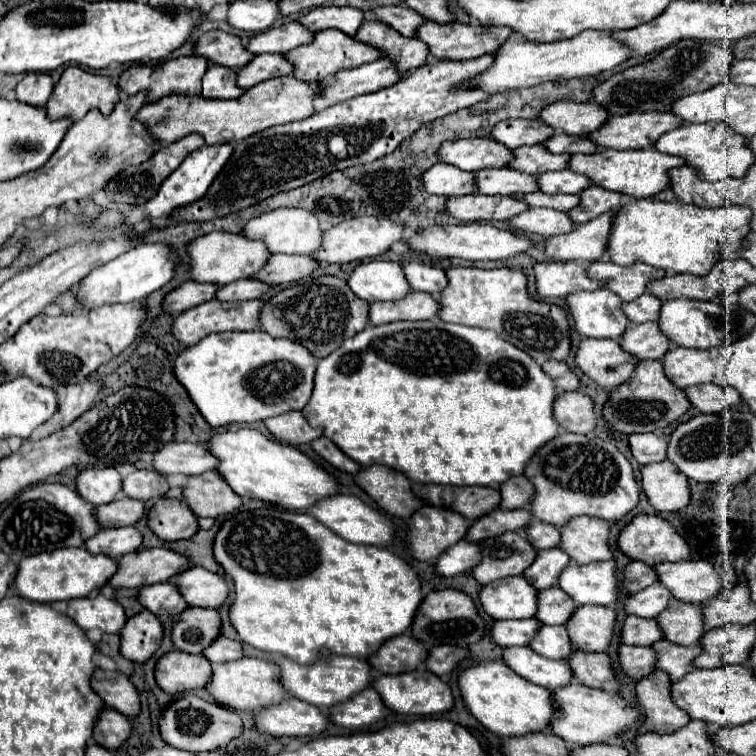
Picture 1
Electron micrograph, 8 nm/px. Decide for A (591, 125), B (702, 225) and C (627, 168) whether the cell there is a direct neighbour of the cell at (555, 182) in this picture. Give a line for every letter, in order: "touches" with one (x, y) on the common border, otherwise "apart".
A: apart
B: apart
C: touches (581, 174)

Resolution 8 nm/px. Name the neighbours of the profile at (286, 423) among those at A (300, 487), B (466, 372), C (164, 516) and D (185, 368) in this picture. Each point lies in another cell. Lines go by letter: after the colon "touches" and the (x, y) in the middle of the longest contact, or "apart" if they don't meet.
A: touches (279, 440)
B: touches (312, 425)
C: apart
D: touches (280, 414)

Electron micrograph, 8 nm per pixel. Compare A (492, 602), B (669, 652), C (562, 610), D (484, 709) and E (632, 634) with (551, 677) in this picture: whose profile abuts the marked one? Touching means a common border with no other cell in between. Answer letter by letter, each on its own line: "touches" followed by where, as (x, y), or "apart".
A: apart
B: apart
C: apart
D: touches (526, 678)
E: apart

